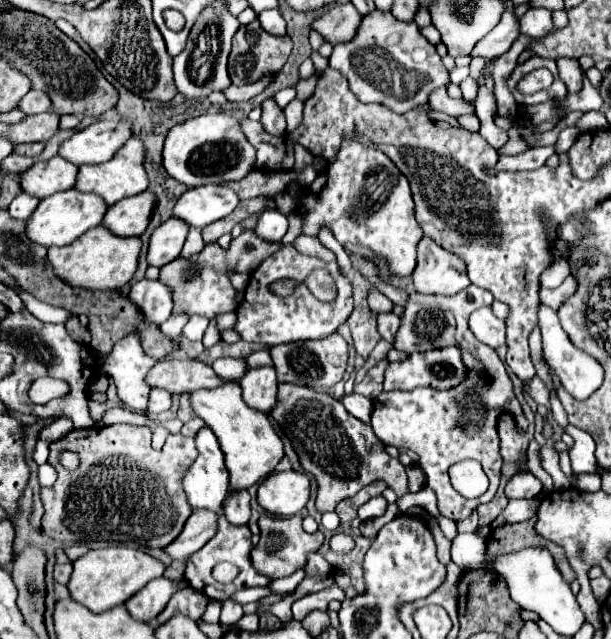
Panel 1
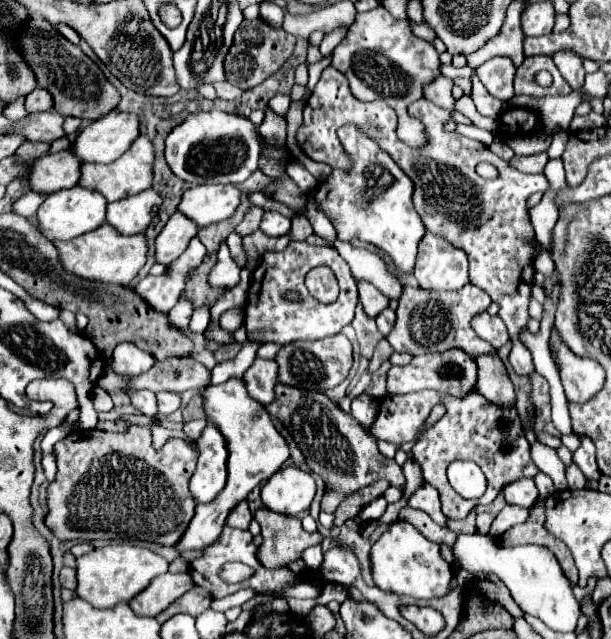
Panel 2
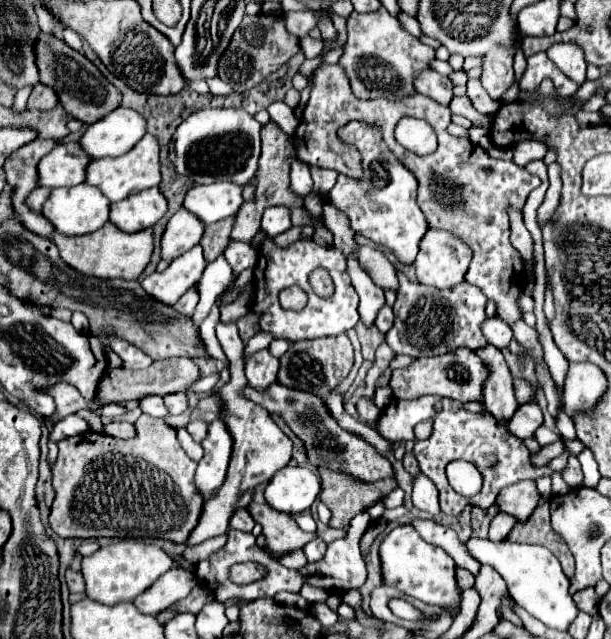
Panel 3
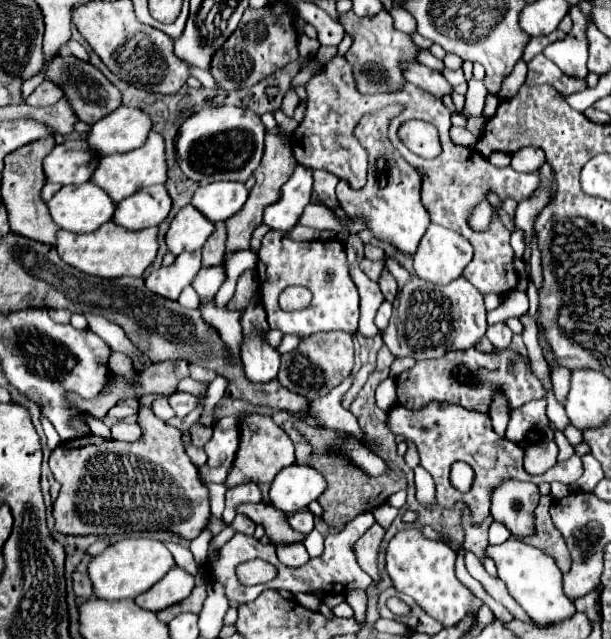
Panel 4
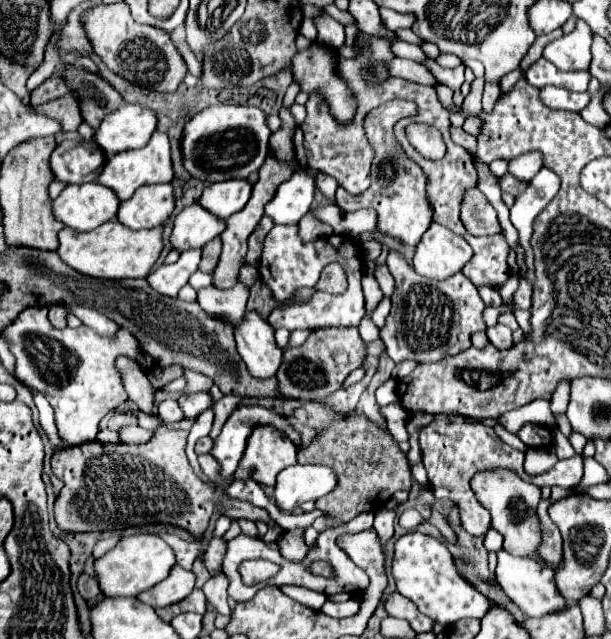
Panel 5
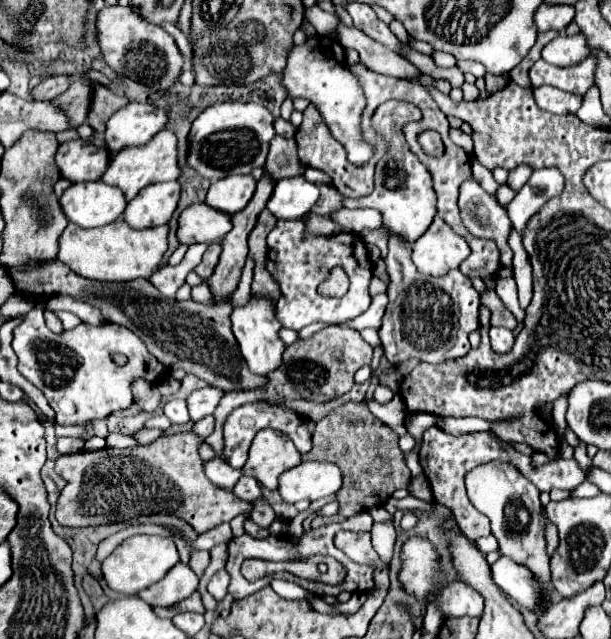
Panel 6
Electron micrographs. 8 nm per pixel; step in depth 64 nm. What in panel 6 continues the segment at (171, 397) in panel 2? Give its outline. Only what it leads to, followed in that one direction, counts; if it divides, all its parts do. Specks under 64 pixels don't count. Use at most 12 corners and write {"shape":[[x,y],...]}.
{"shape":[[214,386],[186,398],[190,420],[212,414],[222,394]]}

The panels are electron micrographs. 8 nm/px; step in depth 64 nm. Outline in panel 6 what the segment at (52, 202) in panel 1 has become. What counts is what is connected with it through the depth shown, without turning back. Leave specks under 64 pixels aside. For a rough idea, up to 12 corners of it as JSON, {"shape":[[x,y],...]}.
{"shape":[[76,182],[60,206],[68,222],[96,228],[126,208],[120,188]]}

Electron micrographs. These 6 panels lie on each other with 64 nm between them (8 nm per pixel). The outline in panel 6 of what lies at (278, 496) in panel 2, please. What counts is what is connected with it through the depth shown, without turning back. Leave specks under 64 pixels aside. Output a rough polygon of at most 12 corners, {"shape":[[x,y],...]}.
{"shape":[[302,462],[280,474],[286,504],[320,500],[342,486],[330,462]]}

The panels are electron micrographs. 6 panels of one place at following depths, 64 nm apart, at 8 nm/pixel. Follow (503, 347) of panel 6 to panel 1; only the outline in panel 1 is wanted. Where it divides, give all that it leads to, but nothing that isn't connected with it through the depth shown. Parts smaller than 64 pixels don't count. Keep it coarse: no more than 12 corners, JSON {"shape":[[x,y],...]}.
{"shape":[[490,306],[472,312],[470,330],[480,342],[498,348],[506,324]]}

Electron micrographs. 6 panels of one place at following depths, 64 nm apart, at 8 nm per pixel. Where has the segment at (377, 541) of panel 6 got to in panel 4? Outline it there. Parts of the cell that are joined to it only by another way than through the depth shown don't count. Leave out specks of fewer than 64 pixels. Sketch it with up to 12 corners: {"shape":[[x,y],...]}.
{"shape":[[383,504],[373,510],[375,521],[385,531],[399,514],[398,509]]}

